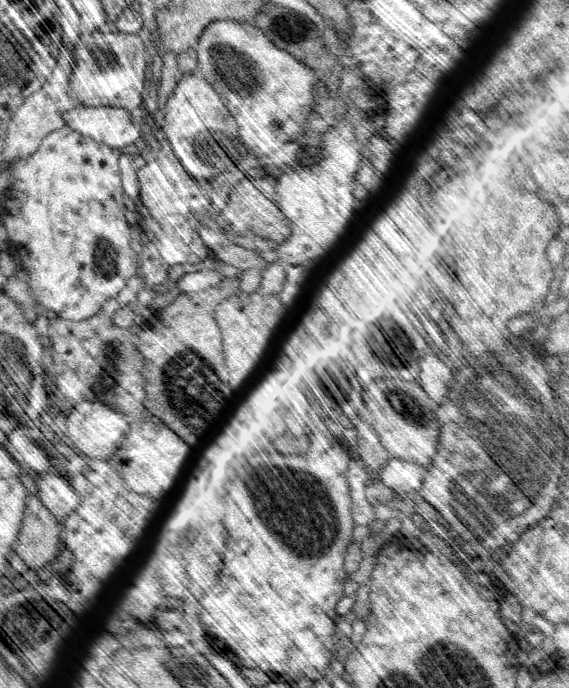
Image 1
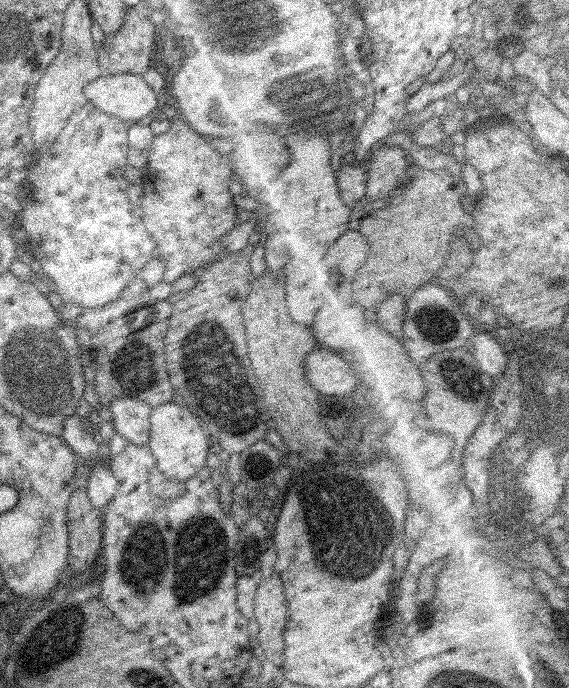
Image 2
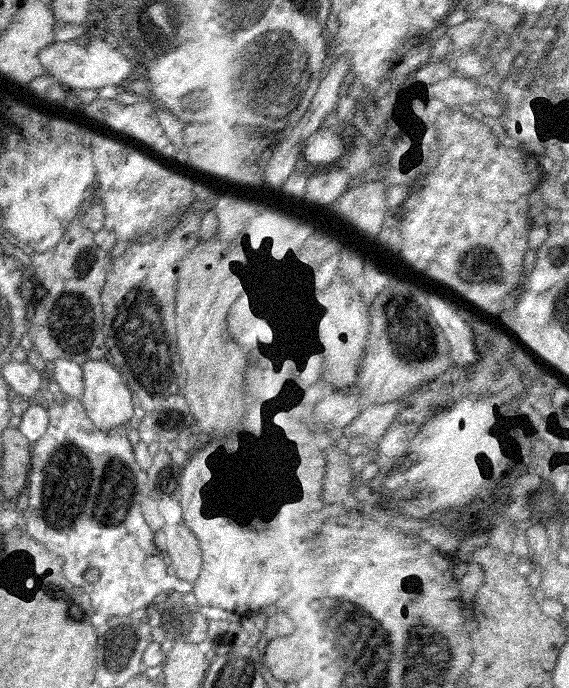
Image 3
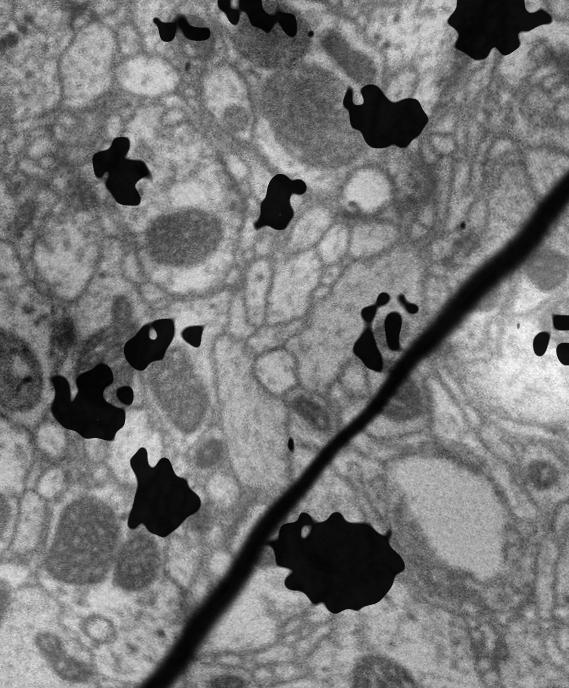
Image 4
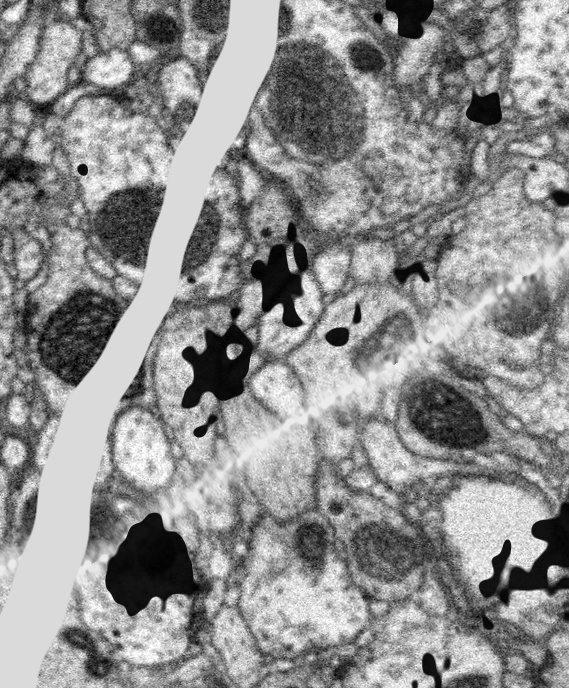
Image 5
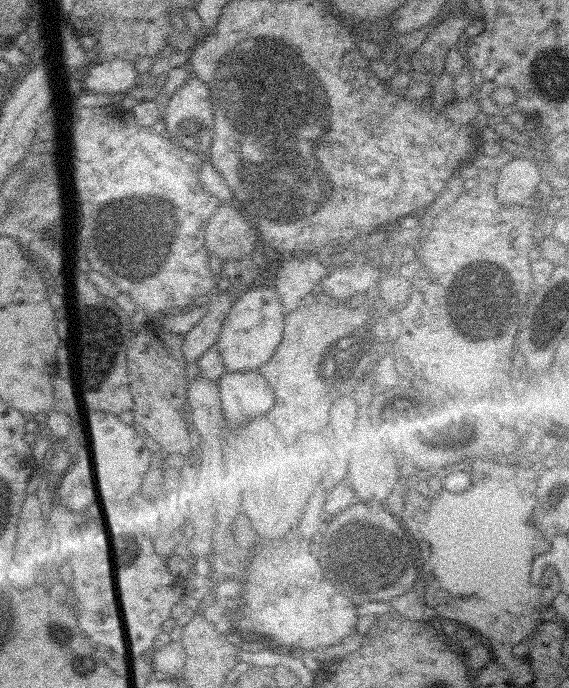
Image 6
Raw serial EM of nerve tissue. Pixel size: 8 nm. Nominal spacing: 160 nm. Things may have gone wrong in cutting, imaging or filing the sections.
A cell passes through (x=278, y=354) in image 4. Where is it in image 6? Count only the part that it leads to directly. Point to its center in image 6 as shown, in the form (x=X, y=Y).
(x=247, y=395)

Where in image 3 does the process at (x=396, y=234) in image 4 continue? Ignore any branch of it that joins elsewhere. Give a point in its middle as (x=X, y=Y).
(x=324, y=187)

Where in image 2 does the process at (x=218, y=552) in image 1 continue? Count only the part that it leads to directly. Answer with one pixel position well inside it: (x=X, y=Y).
(x=271, y=609)

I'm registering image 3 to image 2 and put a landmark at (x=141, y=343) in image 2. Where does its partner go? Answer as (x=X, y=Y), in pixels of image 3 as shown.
(x=75, y=294)

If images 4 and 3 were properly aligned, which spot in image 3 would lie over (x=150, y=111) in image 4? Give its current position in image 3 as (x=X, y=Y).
(x=102, y=102)

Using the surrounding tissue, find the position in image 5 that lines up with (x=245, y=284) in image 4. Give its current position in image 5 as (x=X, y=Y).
(x=237, y=286)

